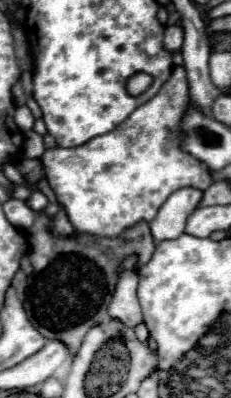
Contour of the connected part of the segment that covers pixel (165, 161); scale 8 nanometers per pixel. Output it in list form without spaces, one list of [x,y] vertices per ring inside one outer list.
[[[183,66],[173,68],[171,78],[145,104],[115,130],[75,148],[53,148],[41,156],[45,176],[65,206],[77,232],[95,236],[117,236],[139,220],[151,222],[161,204],[179,188],[209,188],[209,170],[197,158],[181,150],[179,122],[189,104],[189,84]]]

